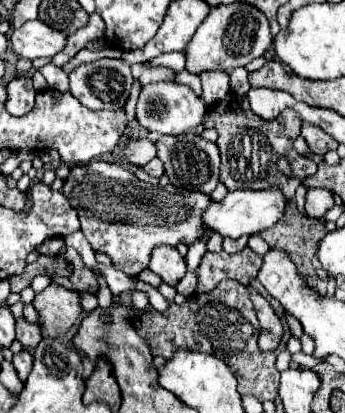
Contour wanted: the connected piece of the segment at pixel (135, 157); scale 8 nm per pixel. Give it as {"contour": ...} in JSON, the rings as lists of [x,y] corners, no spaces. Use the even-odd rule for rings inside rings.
{"contour":[[[136,139],[126,145],[126,159],[134,165],[146,165],[156,157],[156,145],[150,139]]]}

